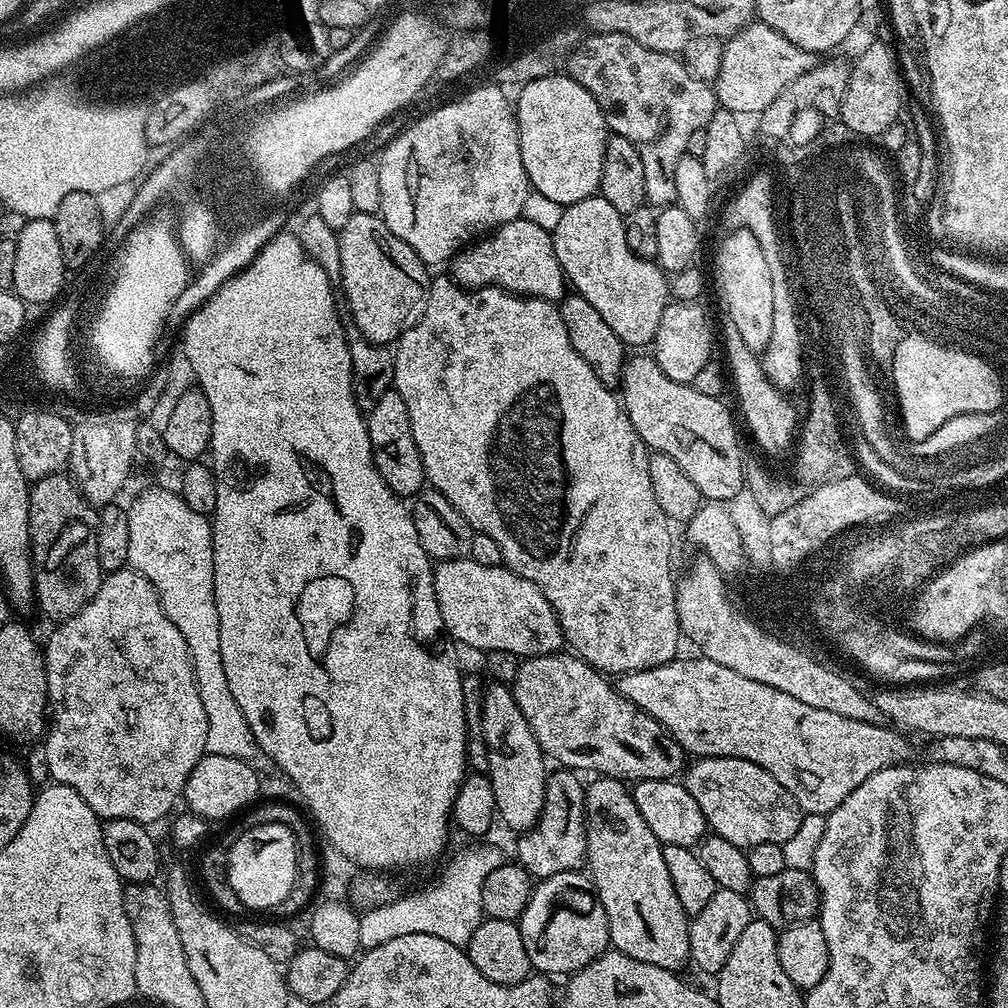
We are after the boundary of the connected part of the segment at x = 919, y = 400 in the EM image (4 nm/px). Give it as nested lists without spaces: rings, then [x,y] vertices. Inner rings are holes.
[[[908,340],[908,344],[903,344],[896,355],[896,368],[904,402],[904,416],[908,416],[908,432],[925,442],[935,437],[940,420],[956,418],[956,400],[950,398],[950,390],[972,390],[972,414],[979,414],[983,408],[992,408],[994,400],[1000,400],[1000,388],[994,388],[996,380],[992,380],[992,372],[982,370],[980,360],[972,360],[972,356],[960,356],[960,352],[944,352],[944,348],[932,348],[932,344],[924,344],[924,340]]]

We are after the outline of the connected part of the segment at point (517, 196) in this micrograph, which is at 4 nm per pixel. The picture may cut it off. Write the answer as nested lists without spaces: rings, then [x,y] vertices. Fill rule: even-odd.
[[[500,86],[489,87],[476,88],[473,92],[468,92],[465,96],[460,96],[457,100],[452,100],[449,104],[434,109],[429,116],[424,116],[417,124],[410,125],[401,136],[394,137],[389,142],[388,149],[381,156],[378,156],[380,165],[378,179],[382,185],[382,206],[379,215],[386,222],[388,229],[398,238],[402,238],[402,242],[406,242],[410,246],[410,250],[414,250],[414,254],[418,254],[418,258],[429,266],[440,264],[443,260],[445,262],[451,261],[456,253],[461,251],[473,238],[479,237],[489,230],[495,230],[501,224],[508,224],[511,220],[521,219],[522,202],[526,202],[526,194],[530,191],[530,185],[526,174],[526,166],[522,166],[520,127],[516,121],[513,105],[510,100],[508,104],[507,98],[504,97],[505,89]]]

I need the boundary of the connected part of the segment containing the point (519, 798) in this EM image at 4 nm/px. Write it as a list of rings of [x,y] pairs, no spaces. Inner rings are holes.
[[[489,683],[479,701],[478,718],[482,722],[484,744],[488,747],[488,780],[494,786],[494,802],[499,819],[516,834],[523,834],[540,820],[544,805],[546,757],[538,738],[530,730],[530,722],[518,710],[518,702],[507,684]]]

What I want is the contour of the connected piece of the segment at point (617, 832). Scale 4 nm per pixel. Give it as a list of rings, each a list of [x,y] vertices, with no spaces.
[[[597,777],[592,784],[591,782],[585,789],[585,817],[587,826],[587,850],[588,858],[587,865],[590,873],[590,878],[593,882],[593,889],[599,901],[602,902],[603,909],[606,910],[607,922],[608,922],[608,937],[609,943],[613,946],[613,949],[618,952],[626,954],[628,957],[637,958],[640,962],[647,962],[654,966],[660,966],[662,969],[668,969],[670,971],[679,971],[680,966],[689,961],[689,932],[688,926],[690,923],[687,913],[684,911],[684,907],[678,899],[678,894],[674,891],[674,884],[670,879],[670,872],[666,867],[666,860],[664,854],[663,844],[660,843],[660,839],[647,825],[646,820],[642,818],[641,812],[637,808],[637,804],[634,803],[631,796],[631,791],[627,788],[627,785],[617,780],[615,777]]]

